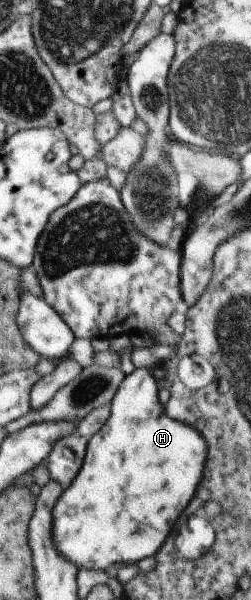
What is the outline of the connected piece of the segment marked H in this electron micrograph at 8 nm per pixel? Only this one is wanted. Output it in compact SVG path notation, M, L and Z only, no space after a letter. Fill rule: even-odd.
M136 368L131 374L125 377L118 393L113 399L111 406L111 414L106 422L106 425L96 434L90 438L87 447L87 456L85 457L84 465L75 480L66 484L65 493L58 501L55 508L55 524L54 524L54 539L57 550L70 561L73 561L78 567L106 570L109 567L118 567L120 563L138 563L140 559L152 557L156 555L160 548L166 543L168 535L172 533L178 517L182 515L182 511L190 505L190 501L194 499L200 481L204 479L204 467L206 467L206 459L208 459L208 443L203 433L197 428L192 427L188 422L182 423L177 419L171 418L167 413L162 403L160 403L161 382L154 377L154 368Z

